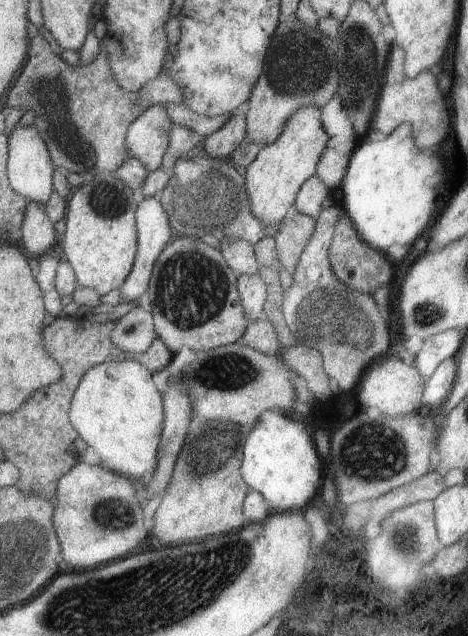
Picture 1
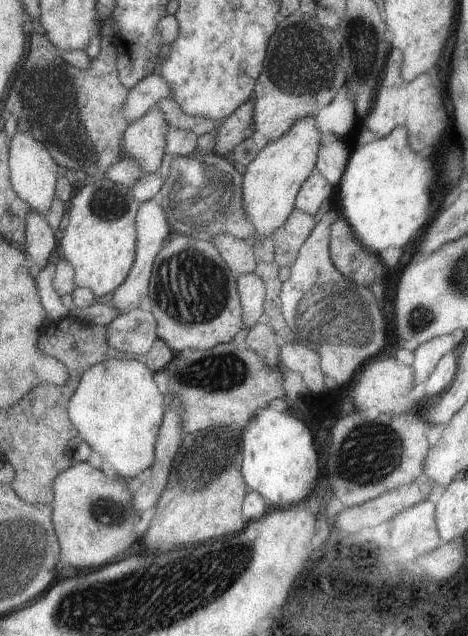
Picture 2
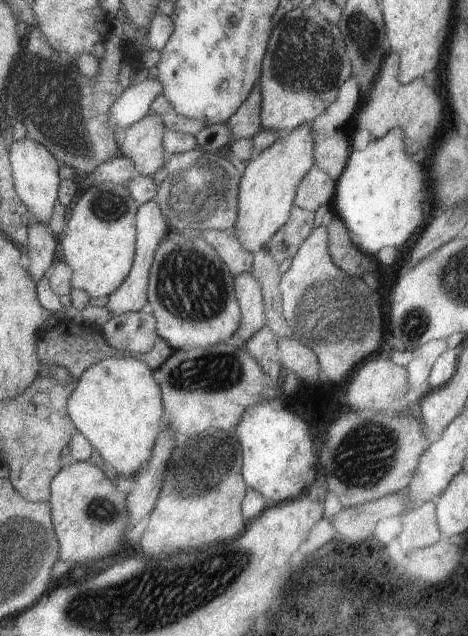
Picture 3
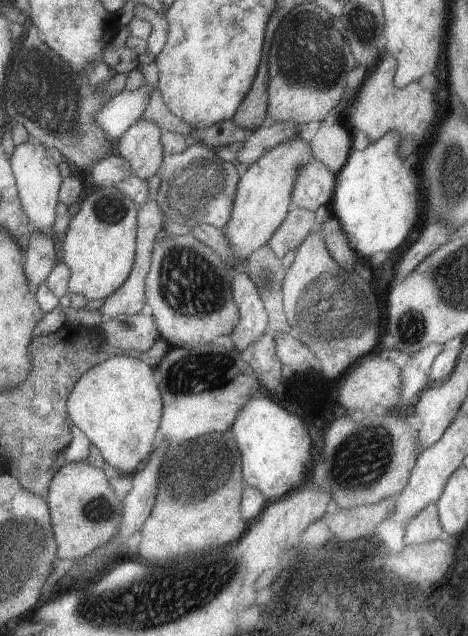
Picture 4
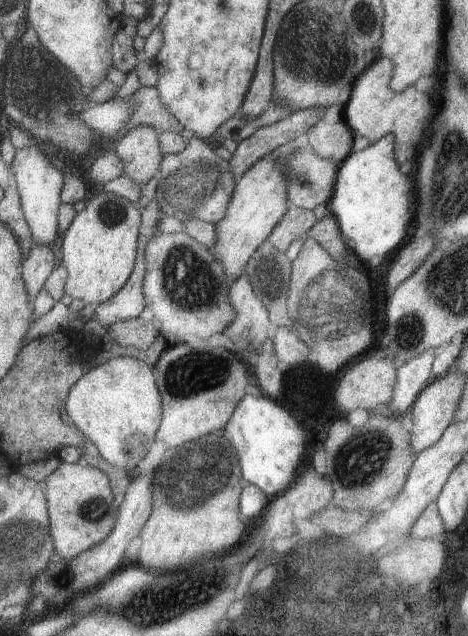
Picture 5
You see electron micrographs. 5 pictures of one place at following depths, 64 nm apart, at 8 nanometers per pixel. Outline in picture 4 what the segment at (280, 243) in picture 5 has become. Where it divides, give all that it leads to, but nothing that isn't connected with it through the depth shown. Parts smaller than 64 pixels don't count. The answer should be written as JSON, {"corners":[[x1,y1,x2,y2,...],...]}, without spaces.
{"corners":[[295,204,289,206,289,212,281,226,273,232,271,240,267,242,273,250,275,258,283,258,287,252,299,248,299,244,317,228,315,224,315,212,297,208]]}

